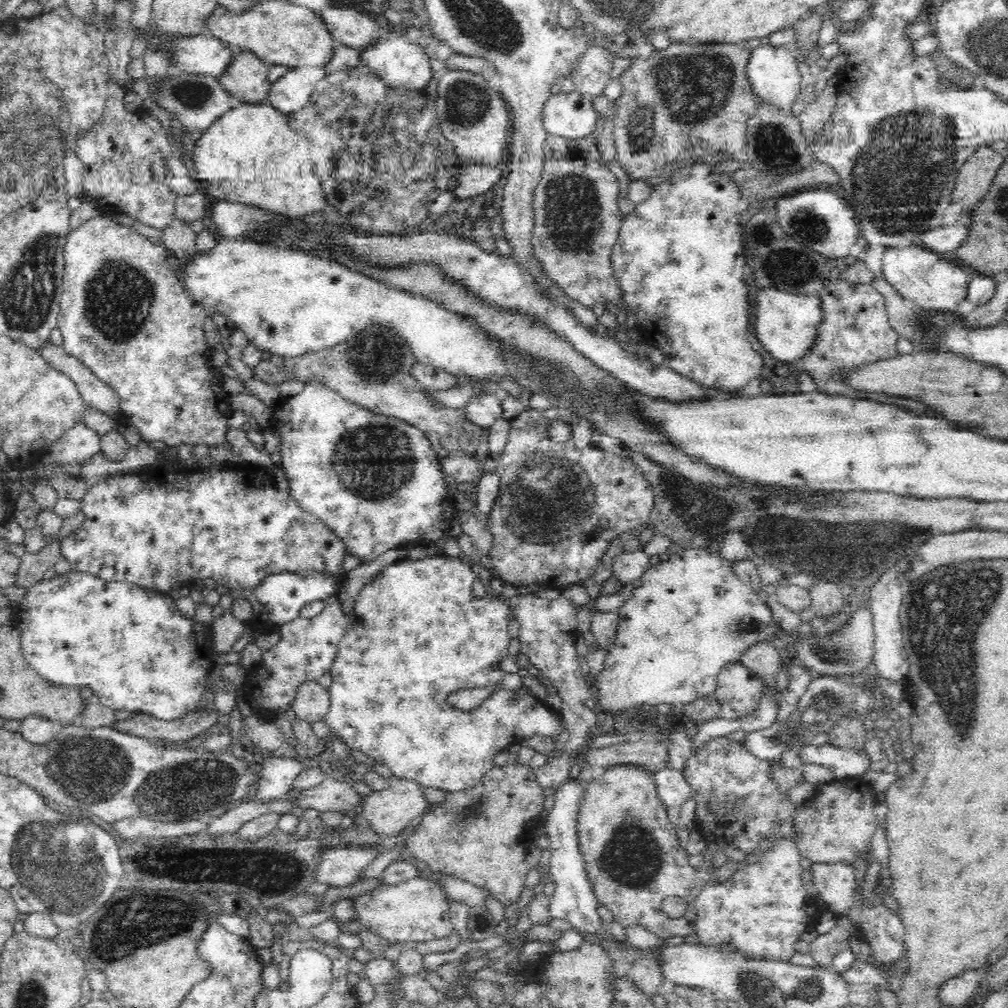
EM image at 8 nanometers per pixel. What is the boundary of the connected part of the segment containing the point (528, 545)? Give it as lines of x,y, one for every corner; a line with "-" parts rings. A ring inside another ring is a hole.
554,405
543,411
527,408
510,421
512,426
507,445
496,461
496,472
501,480
499,493
483,519
492,535
492,544
486,552
490,564
501,581
510,586
562,590
580,585
596,574
612,540
648,523
656,502
654,488
635,462
610,454
592,440
596,433
592,423
562,406
-
558,418
572,423
572,440
566,444
552,442
547,435
548,425

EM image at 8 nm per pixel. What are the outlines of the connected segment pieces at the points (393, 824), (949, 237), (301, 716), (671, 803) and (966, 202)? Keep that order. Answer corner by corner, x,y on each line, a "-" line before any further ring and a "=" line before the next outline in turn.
392,775
389,779
388,788
372,791
362,799
362,815
369,821
370,828
377,834
385,837
403,837
407,833
410,822
427,813
429,801
424,795
423,786
416,780
408,777
=
958,222
952,225
940,225
919,235
919,244
938,254
955,251
963,243
968,225
=
319,682
304,684
296,694
292,709
296,718
307,725
324,721
330,710
330,693
=
664,769
653,774
654,783
660,800
673,813
691,797
690,783
684,778
683,772
679,770
=
990,145
978,147
959,170
952,203
961,204
965,212
970,212
990,188
1006,157
1005,152
998,152

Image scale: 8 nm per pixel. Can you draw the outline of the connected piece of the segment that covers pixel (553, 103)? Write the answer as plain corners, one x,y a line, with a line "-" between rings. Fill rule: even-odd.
576,90
567,94
558,92
548,98
544,106
544,126
550,135
558,135
575,142
596,131
600,114
594,110
594,102
590,95

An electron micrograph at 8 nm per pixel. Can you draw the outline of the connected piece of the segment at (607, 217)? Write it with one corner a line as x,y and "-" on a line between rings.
568,160
568,164
544,164
544,180
534,192
534,249
536,257
544,263
550,279
556,281
568,296
586,305
596,303
619,304
619,288
611,267
611,254
619,235
623,218
617,201
620,194
619,174
608,168
607,163

